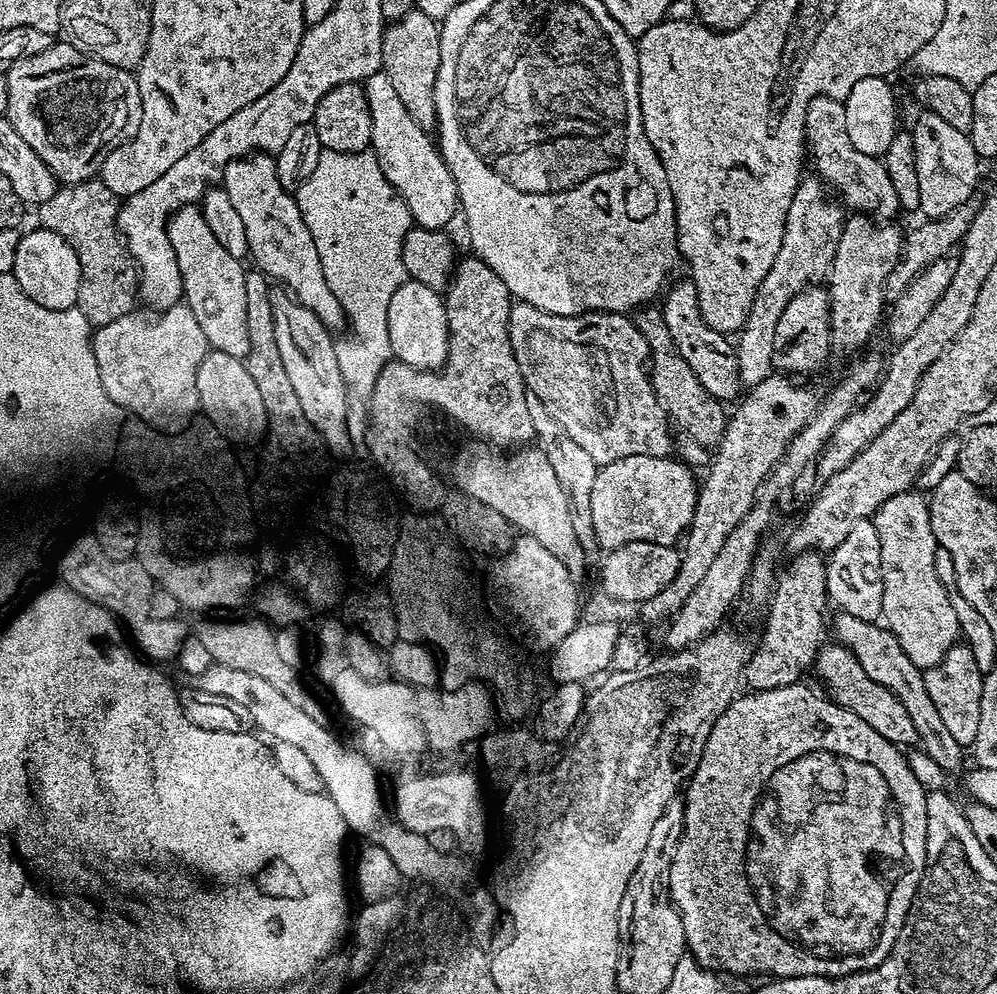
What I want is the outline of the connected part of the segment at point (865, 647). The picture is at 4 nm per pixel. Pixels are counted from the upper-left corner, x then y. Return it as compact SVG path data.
M840 612L837 617L835 639L854 653L870 678L889 688L900 699L902 706L906 706L914 721L914 730L922 751L946 774L958 771L964 764L964 756L966 760L965 745L957 742L954 734L946 730L946 725L938 715L938 706L934 706L930 694L926 694L923 671L916 668L910 658L906 658L906 650L902 650L898 638L894 638L894 634L879 623L854 618L845 612Z

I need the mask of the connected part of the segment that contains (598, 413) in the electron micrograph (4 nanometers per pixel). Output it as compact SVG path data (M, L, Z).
M516 302L510 310L508 329L514 358L518 358L529 393L548 405L561 429L580 443L597 466L634 454L673 455L674 428L652 389L648 343L642 338L635 319L622 312L583 312L577 316L563 316Z

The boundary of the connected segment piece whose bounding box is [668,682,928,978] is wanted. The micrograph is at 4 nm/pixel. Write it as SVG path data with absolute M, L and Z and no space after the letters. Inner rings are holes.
M804 682L774 690L749 691L747 695L737 695L732 705L720 715L704 747L696 773L686 785L688 800L683 801L684 833L682 842L678 842L678 854L674 854L674 862L670 866L668 893L671 894L682 918L688 943L687 951L708 971L717 974L729 972L732 976L756 976L761 972L764 978L828 976L828 968L820 968L820 964L825 964L826 961L814 958L814 954L806 954L806 950L782 938L782 934L778 934L768 925L768 919L762 914L756 894L748 882L746 857L752 812L756 809L756 801L759 800L764 785L782 766L811 752L832 752L836 756L854 758L858 762L874 766L874 770L878 770L878 774L886 778L886 786L890 786L892 800L900 803L900 812L904 812L904 848L908 848L908 856L912 856L912 872L908 872L908 876L904 876L900 884L912 884L914 891L918 890L926 866L928 792L924 785L918 782L914 770L908 764L907 755L897 745L882 738L882 734L878 734L874 726L866 726L866 722L862 722L858 714L846 710L827 695L819 696L818 693L811 692Z

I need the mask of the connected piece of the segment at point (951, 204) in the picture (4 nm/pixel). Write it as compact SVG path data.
M927 110L921 111L916 125L910 128L914 138L914 154L918 166L918 191L920 212L925 217L935 218L950 214L956 208L969 203L980 180L981 157L977 156L967 132L954 130L945 119Z

